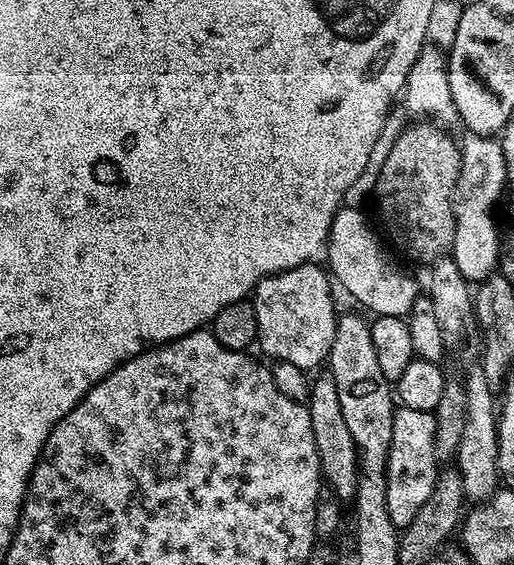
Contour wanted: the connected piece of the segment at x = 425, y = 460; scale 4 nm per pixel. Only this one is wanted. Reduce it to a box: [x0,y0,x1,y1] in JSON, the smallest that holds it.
[387,407,439,530]

